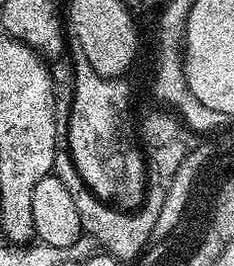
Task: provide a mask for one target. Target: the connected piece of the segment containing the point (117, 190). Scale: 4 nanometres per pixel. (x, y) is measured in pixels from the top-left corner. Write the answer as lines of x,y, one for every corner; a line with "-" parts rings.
75,41
71,43
72,70
76,73
76,83
72,86
72,111
68,114
68,143
66,149
71,154
82,180
89,190
100,199
101,203
108,202
120,212
138,210
144,202
144,193
148,187
148,167
146,154
141,150
118,150
118,132
112,132
112,114
110,114
110,86
104,86
102,76
98,72
88,72
90,60
86,60
86,52

